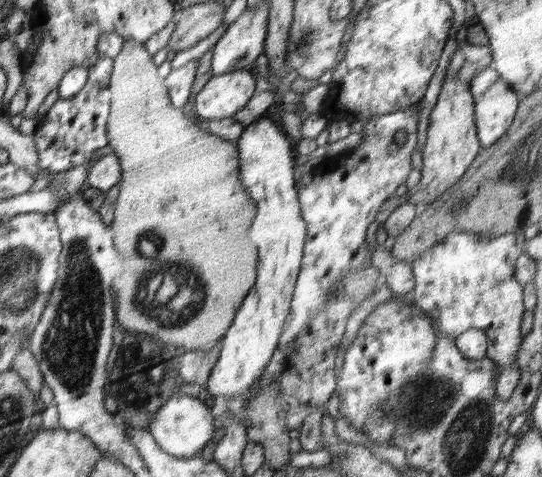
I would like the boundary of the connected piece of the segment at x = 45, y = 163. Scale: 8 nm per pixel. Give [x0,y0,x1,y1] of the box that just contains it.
[33,57,113,172]

